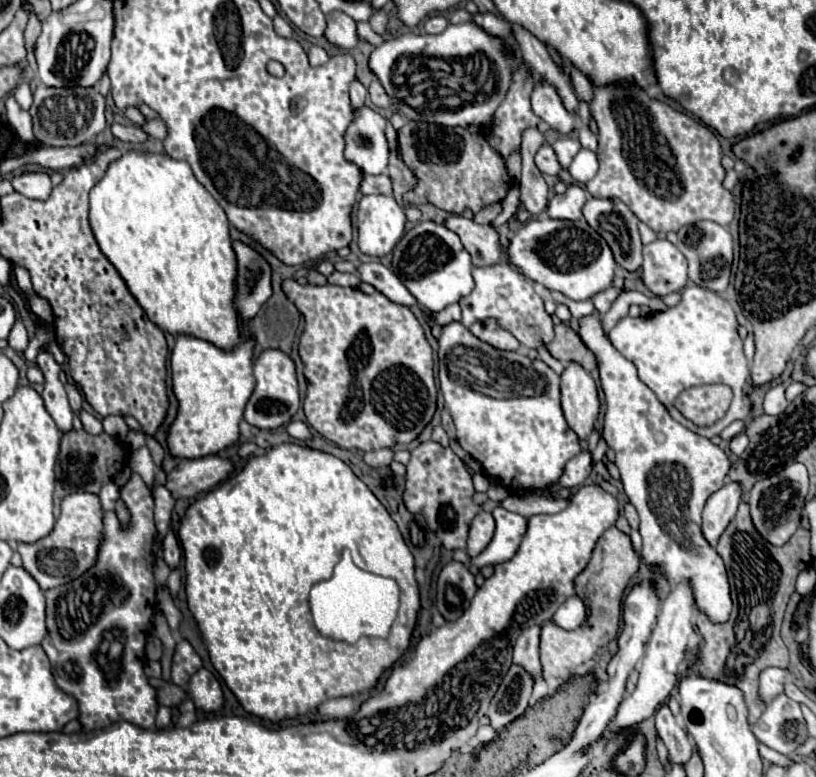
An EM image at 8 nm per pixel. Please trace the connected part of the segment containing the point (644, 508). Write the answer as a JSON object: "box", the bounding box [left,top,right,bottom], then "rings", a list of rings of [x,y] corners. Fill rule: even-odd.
{"box":[580,315,732,623],"rings":[[[590,315],[580,319],[580,339],[586,343],[588,349],[598,359],[600,367],[600,385],[606,395],[606,413],[604,413],[604,429],[602,437],[616,453],[616,467],[622,475],[624,491],[630,499],[630,503],[636,507],[640,515],[640,535],[642,535],[642,559],[650,565],[656,565],[664,575],[668,575],[672,581],[690,581],[694,589],[696,607],[704,611],[712,621],[722,623],[728,619],[732,611],[732,599],[730,599],[730,587],[724,563],[714,547],[706,543],[700,531],[700,515],[704,509],[706,499],[718,491],[724,485],[724,479],[730,471],[730,461],[726,453],[714,445],[710,439],[700,437],[674,421],[668,413],[668,409],[658,401],[654,391],[644,385],[638,379],[636,365],[628,359],[624,359],[614,345],[604,337],[600,315]]]}

